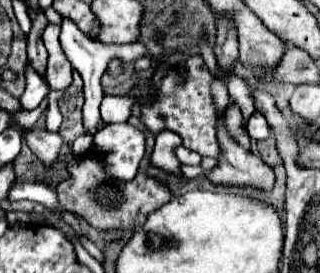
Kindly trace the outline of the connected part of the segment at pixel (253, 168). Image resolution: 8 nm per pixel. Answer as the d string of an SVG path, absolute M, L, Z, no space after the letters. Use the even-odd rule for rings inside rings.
M222 128L218 130L218 140L222 146L222 154L218 158L220 164L206 174L212 184L258 188L264 192L274 188L274 172L262 162L262 158L240 148Z

